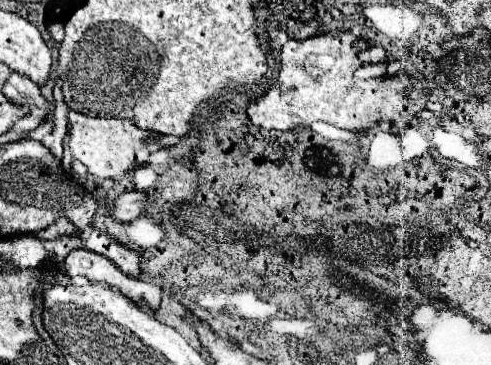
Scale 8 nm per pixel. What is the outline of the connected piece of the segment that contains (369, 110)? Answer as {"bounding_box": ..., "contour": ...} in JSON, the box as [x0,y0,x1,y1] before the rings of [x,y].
{"bounding_box":[249,31,429,133],"contour":[[[343,31],[335,39],[325,33],[305,41],[289,39],[281,47],[281,69],[275,85],[263,95],[251,99],[249,119],[259,127],[279,131],[307,125],[311,121],[325,121],[353,133],[369,129],[369,125],[375,121],[387,121],[403,131],[411,117],[417,117],[425,109],[429,95],[423,87],[415,89],[405,71],[393,79],[389,79],[389,75],[377,79],[355,79],[353,71],[363,65],[357,59],[359,49],[353,47],[355,41],[357,37],[349,31]]]}

